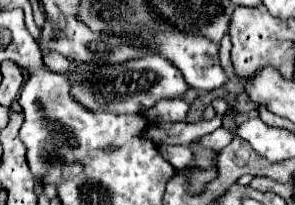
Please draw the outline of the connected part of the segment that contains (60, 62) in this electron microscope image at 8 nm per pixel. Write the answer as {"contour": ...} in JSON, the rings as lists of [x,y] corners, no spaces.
{"contour":[[[51,51],[48,53],[42,52],[43,63],[54,72],[64,73],[69,69],[69,60],[63,55]]]}

